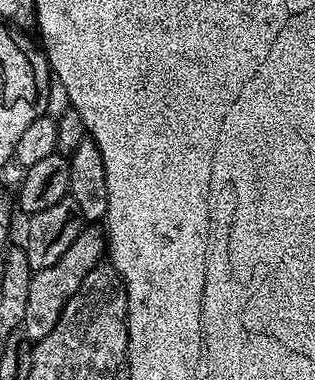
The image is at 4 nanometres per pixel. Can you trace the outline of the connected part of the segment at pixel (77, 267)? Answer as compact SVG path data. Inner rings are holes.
M84 226L73 241L73 245L69 245L69 249L65 249L65 257L61 257L61 261L57 261L57 265L32 274L29 281L29 299L26 302L26 312L21 328L30 340L38 341L49 337L49 333L53 333L63 312L63 306L70 301L73 293L77 293L81 281L85 281L87 274L104 262L108 247L106 234L98 226Z

